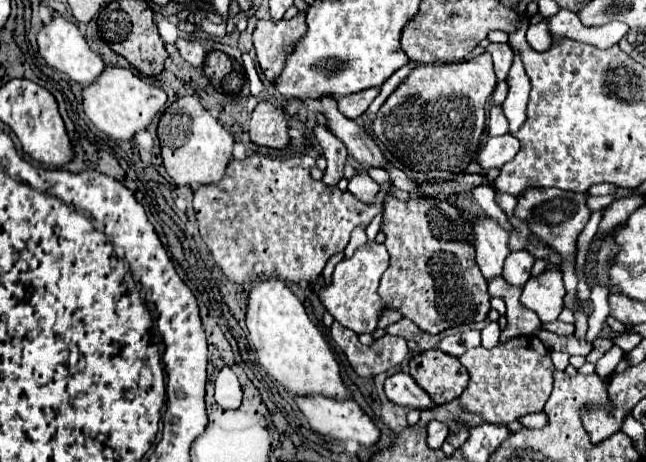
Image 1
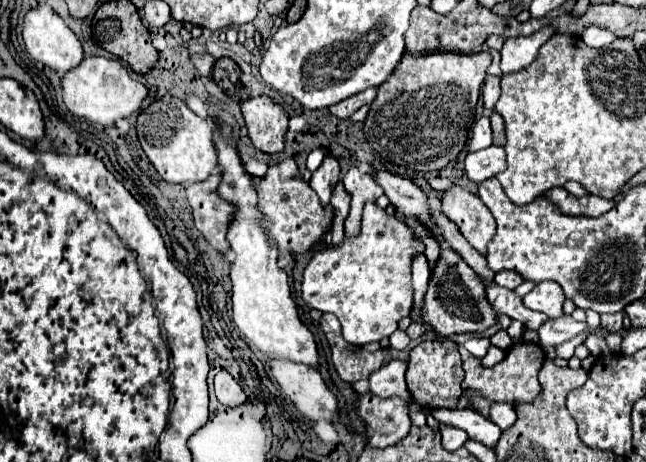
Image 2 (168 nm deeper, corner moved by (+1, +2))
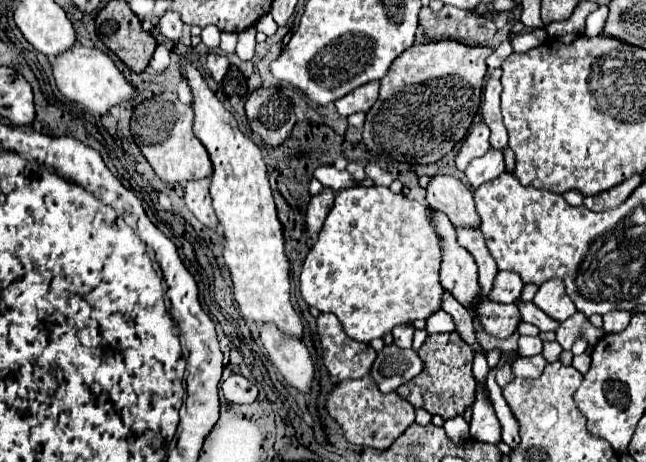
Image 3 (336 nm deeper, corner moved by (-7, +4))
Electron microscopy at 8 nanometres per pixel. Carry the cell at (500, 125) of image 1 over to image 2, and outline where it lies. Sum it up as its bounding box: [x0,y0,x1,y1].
[468,117,492,151]

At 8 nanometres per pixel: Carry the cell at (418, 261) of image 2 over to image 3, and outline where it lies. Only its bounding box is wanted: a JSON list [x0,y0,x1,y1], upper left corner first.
[428,309,454,335]

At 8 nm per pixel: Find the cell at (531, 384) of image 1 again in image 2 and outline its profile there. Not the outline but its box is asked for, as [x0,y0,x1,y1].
[462,343,546,403]

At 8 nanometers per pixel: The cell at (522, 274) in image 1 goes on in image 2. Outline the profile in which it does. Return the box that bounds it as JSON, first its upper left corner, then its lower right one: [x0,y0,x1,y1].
[496,271,522,289]

